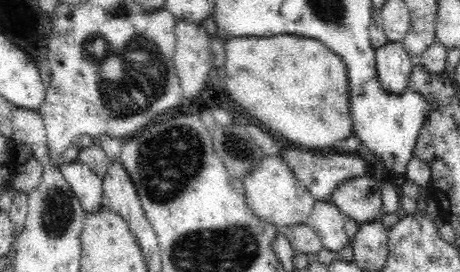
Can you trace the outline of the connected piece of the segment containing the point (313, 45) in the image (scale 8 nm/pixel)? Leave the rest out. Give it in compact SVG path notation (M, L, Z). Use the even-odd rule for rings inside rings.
M295 35L275 37L242 37L225 41L226 93L251 117L267 125L273 133L293 141L299 149L319 151L352 135L350 97L348 94L347 66L340 55L331 51L318 39L303 39Z

